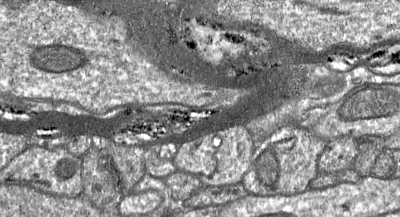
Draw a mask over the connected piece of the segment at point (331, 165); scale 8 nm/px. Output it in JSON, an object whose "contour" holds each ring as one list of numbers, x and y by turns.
{"contour":[[338,137,327,142,318,158,319,173,335,174,352,168,358,155,358,141,352,137]]}

